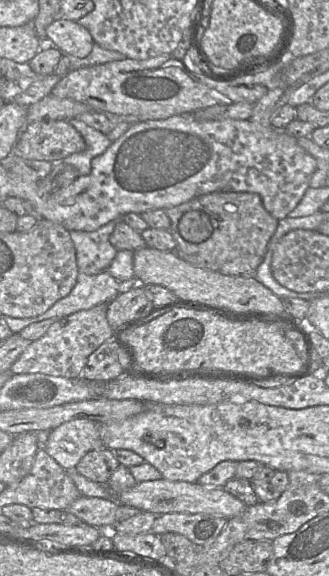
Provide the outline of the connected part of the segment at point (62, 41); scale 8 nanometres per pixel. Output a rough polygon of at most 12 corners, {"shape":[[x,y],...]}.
{"shape":[[56,19],[46,29],[50,45],[85,58],[92,35],[77,21]]}

